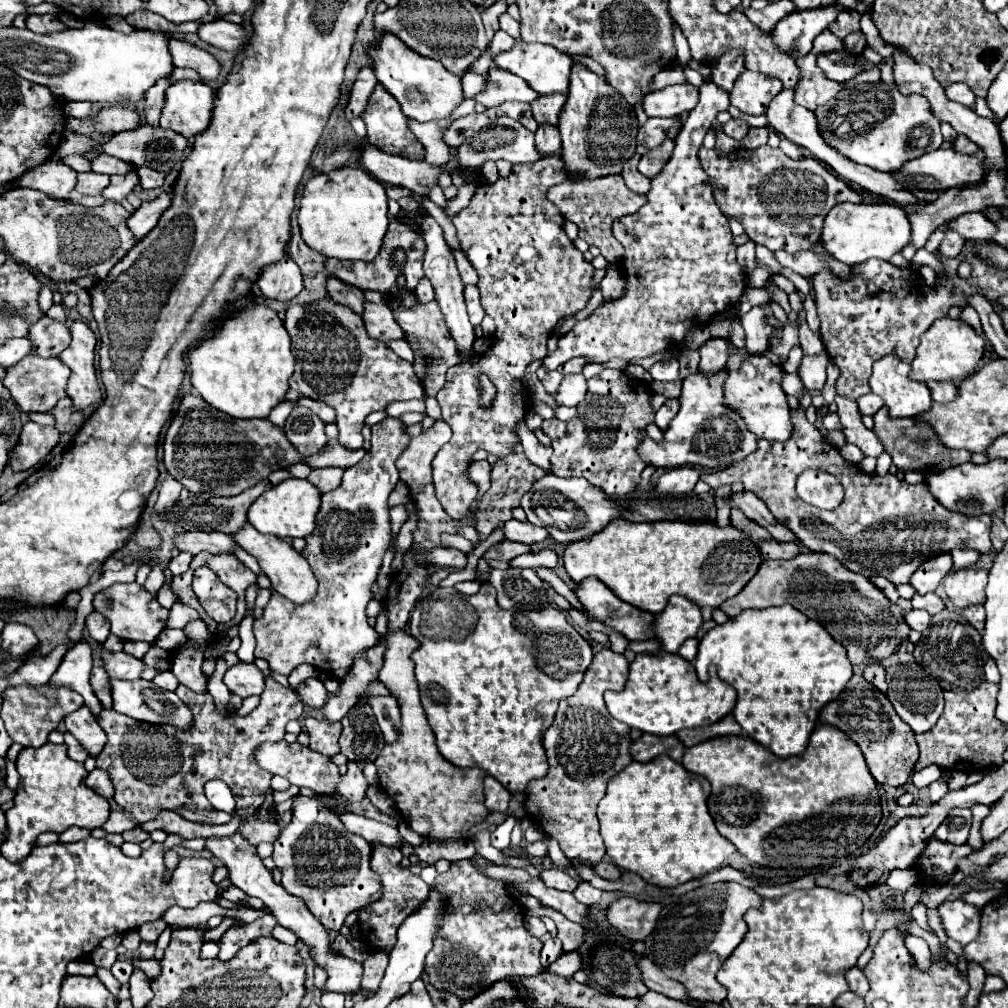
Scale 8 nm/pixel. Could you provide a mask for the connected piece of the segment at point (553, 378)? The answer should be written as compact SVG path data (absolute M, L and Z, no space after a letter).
M548 372L548 374L544 376L544 380L542 380L542 384L544 384L544 388L546 388L546 392L548 392L550 396L556 396L560 382L562 382L562 374L560 374L560 372Z

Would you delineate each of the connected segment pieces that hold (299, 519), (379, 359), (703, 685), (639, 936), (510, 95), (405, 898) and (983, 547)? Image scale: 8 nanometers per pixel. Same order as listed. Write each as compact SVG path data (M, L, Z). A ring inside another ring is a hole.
M290 478L260 494L250 506L246 520L262 534L274 534L278 538L304 538L316 526L314 518L318 512L318 504L320 504L320 494L308 480Z
M320 300L318 304L290 304L286 310L284 326L292 338L292 354L296 358L296 370L290 378L290 388L300 392L302 396L326 402L336 410L338 422L338 440L346 448L362 448L362 426L364 418L374 410L384 410L392 400L410 400L424 398L424 388L414 374L410 362L396 356L382 340L374 340L366 334L364 322L360 316L354 316L350 308L342 304L334 304L334 300Z
M636 654L636 660L630 664L630 676L626 680L624 690L620 692L604 692L604 700L608 712L636 728L640 732L650 732L654 736L672 736L684 728L710 726L722 720L732 712L736 704L736 692L730 684L722 680L700 682L696 678L694 666L682 660L678 654Z
M622 896L608 908L608 922L630 940L644 940L658 920L660 902L638 902L638 898Z
M490 68L490 80L486 88L476 96L476 102L484 104L486 108L496 108L508 100L530 104L536 98L540 98L538 92L534 92L522 78L510 72L502 72L500 68Z
M374 842L372 844L372 856L370 856L370 868L380 876L382 882L382 898L364 906L360 910L360 938L368 944L370 950L384 950L390 952L396 940L396 930L404 922L404 918L414 912L428 896L430 886L420 876L412 876L410 870L402 868L402 852L394 846L384 846Z
M804 410L792 412L794 432L786 442L760 440L758 452L730 468L714 474L702 474L702 480L714 490L724 484L742 482L744 490L754 492L774 514L774 518L794 532L798 542L814 552L836 556L846 568L864 576L884 576L890 582L908 584L912 574L926 560L952 552L954 548L972 548L980 554L992 550L988 516L958 516L940 508L926 492L926 484L908 484L894 474L878 476L858 470L846 462L840 452L808 422ZM808 468L824 470L842 484L844 500L834 510L820 510L806 504L796 494L796 478Z

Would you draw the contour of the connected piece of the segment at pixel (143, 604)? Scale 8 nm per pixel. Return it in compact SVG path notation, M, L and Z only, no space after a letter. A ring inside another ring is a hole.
M132 582L132 584L112 584L106 590L98 592L94 596L94 610L98 610L100 614L104 614L112 628L110 632L116 634L122 640L142 640L148 644L154 644L154 640L158 638L158 634L166 628L166 620L168 620L168 612L166 608L162 608L156 600L156 596L152 596L150 592L146 592L144 586Z

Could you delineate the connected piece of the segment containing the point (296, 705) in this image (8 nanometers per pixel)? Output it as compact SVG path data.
M266 678L266 688L260 696L260 704L248 716L220 714L210 692L198 694L184 684L178 684L176 694L182 702L192 704L194 712L194 728L174 746L164 746L158 752L158 726L142 724L138 720L130 720L114 710L104 710L98 716L102 730L108 736L104 750L96 758L96 766L106 770L116 788L114 800L130 812L130 816L142 824L154 820L160 810L174 810L182 818L200 824L226 824L230 822L230 814L216 810L204 796L204 784L208 780L220 778L224 780L236 800L236 812L242 821L238 832L253 846L261 842L273 843L280 835L280 828L272 822L262 822L254 816L258 806L266 800L266 792L270 790L272 774L258 766L256 750L264 742L280 742L284 740L284 726L292 718L300 718L304 704L294 694L292 688L284 688L274 678Z

